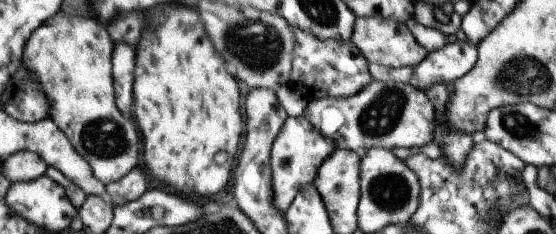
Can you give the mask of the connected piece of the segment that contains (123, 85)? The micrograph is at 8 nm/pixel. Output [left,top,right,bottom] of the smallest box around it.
[111,42,134,113]

